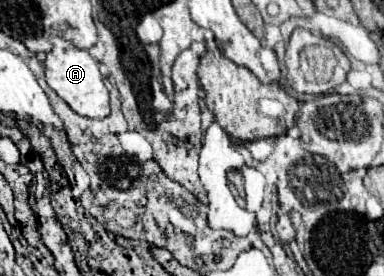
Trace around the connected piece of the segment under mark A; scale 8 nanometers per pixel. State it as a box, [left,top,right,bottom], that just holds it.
[45,37,109,119]

